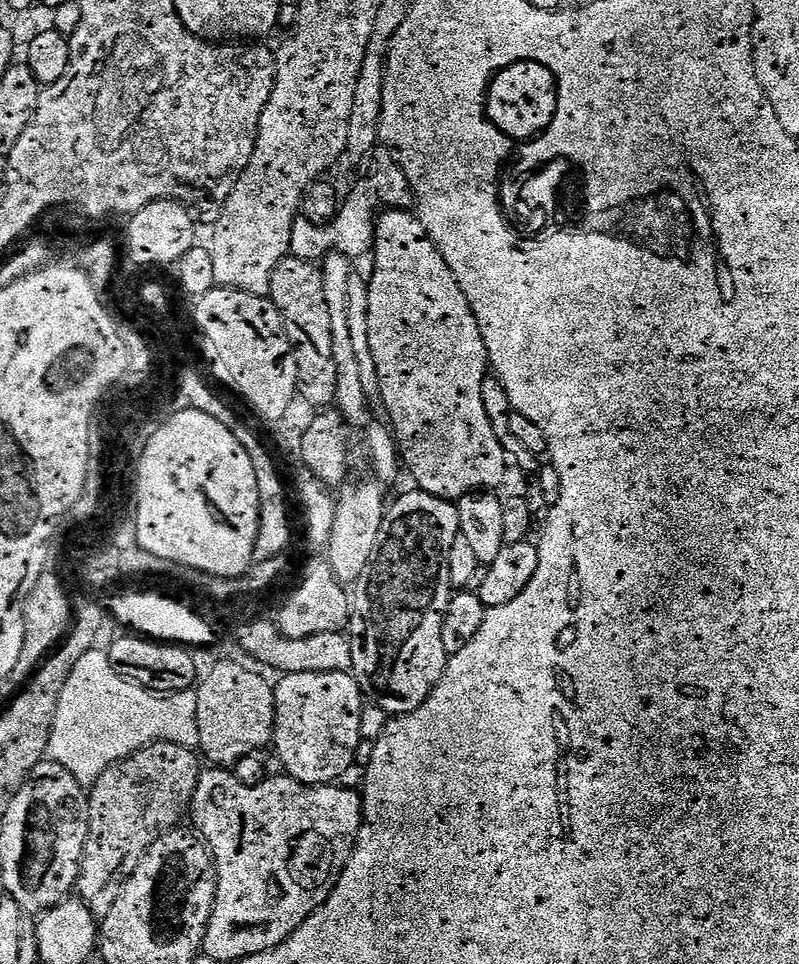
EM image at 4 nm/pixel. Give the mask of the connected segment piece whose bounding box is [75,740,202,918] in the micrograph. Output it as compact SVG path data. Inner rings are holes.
M159 741L139 748L134 755L111 764L102 773L88 792L90 806L90 822L88 823L88 837L80 863L80 877L76 879L75 891L79 899L92 911L93 916L102 918L110 914L114 902L118 902L118 894L122 894L122 886L138 870L138 862L166 833L185 819L186 813L192 807L194 790L198 786L198 778L202 771L202 760L193 749L178 746L174 742Z

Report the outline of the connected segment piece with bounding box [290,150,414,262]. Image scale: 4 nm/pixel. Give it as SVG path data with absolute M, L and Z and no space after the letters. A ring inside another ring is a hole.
M376 150L370 157L372 173L364 176L343 197L339 212L328 225L314 225L303 218L297 218L292 227L291 255L305 262L320 262L329 252L341 252L351 258L364 256L373 251L376 239L376 222L382 210L389 208L411 209L412 184L404 173L404 168L396 164L397 157L391 151Z

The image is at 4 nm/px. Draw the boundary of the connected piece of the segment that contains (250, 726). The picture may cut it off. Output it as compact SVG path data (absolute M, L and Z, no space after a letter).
M222 658L216 664L211 675L199 683L196 688L198 698L198 734L199 751L211 765L219 767L233 767L236 762L246 756L255 755L267 743L273 741L272 729L276 722L275 689L260 674L246 668L244 665Z

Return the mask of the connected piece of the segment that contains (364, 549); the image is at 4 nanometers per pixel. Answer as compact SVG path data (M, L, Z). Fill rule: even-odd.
M369 479L345 483L339 489L336 498L334 526L326 551L326 562L343 584L354 584L361 577L366 563L374 552L374 546L377 545L378 533L384 521L385 487L377 479Z

